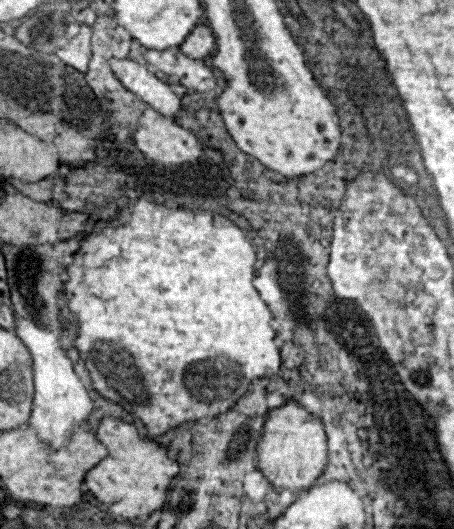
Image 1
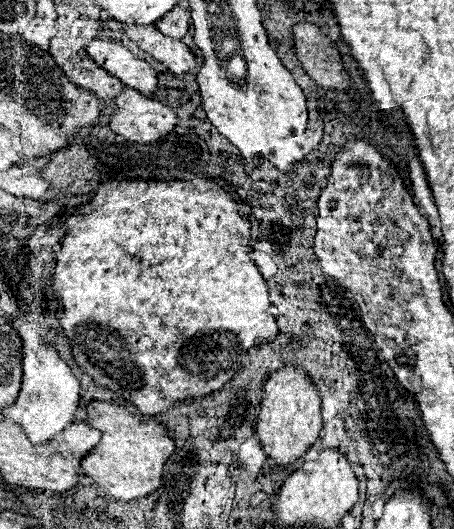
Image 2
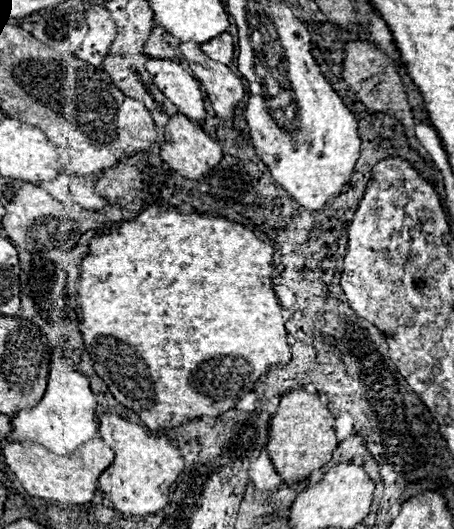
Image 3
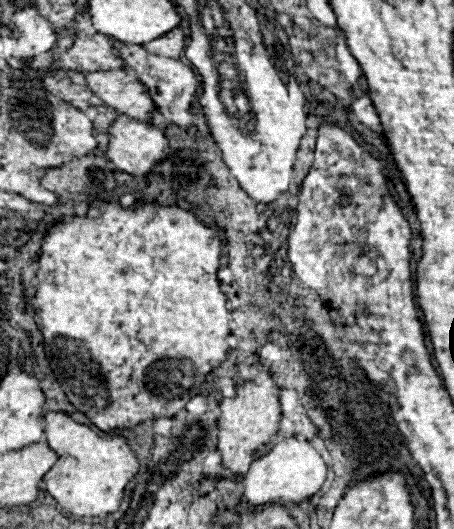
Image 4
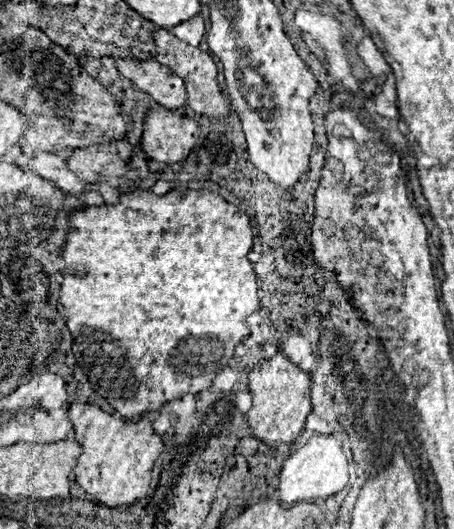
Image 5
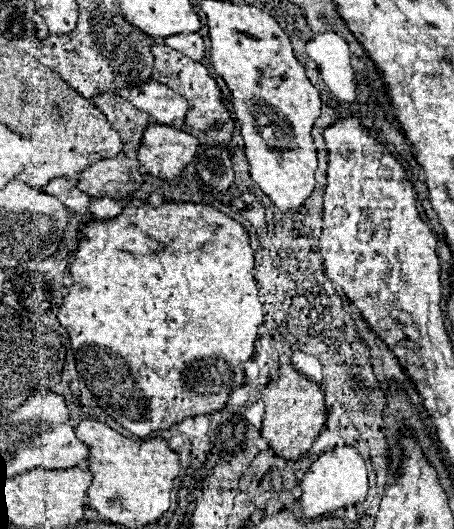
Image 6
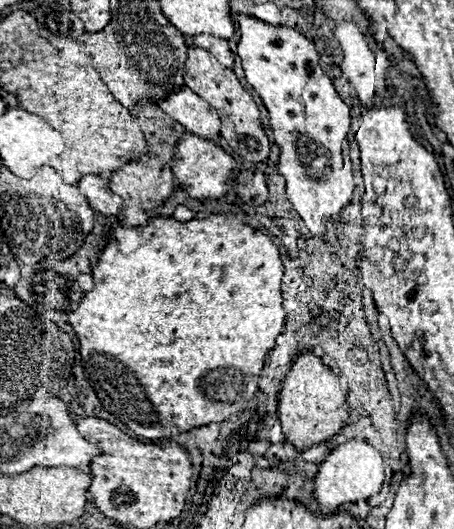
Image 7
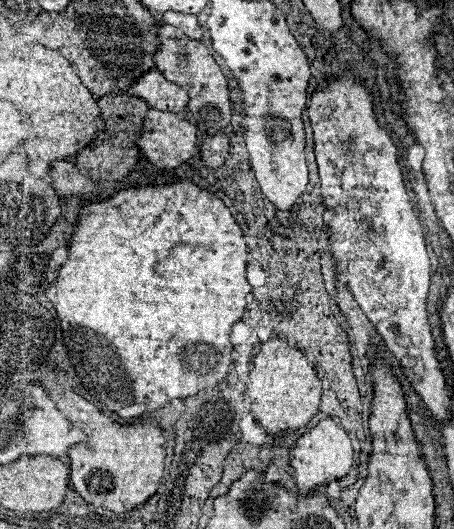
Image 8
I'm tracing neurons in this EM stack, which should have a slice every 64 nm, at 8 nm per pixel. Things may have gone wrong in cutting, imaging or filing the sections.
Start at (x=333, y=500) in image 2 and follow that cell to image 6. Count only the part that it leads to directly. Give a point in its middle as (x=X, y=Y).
(x=338, y=478)

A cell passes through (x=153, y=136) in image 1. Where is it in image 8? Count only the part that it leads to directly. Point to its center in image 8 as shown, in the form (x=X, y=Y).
(x=168, y=141)

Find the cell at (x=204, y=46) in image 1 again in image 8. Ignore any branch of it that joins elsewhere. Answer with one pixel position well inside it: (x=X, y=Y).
(x=189, y=26)

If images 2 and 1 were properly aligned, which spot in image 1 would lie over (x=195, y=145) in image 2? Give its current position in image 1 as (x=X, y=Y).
(x=224, y=171)

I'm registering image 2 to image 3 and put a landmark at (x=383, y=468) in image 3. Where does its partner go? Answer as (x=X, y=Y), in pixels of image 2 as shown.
(x=368, y=453)

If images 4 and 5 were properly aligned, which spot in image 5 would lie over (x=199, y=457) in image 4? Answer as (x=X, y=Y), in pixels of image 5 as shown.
(x=225, y=435)

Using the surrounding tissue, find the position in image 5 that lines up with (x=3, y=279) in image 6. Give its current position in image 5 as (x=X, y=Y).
(x=1, y=264)

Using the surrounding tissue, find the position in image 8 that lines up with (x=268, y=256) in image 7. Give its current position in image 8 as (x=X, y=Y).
(x=228, y=225)

